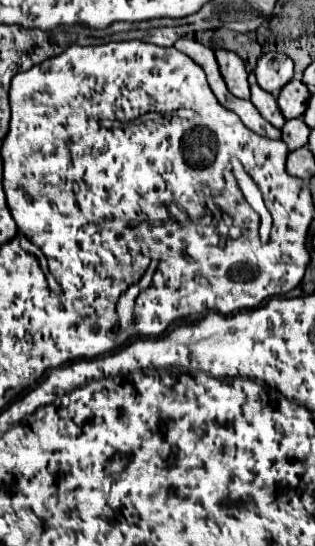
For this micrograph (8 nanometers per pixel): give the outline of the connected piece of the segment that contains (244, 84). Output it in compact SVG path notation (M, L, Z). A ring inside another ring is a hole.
M218 49L216 59L230 93L240 99L250 99L250 83L248 83L248 71L244 59L226 49Z

